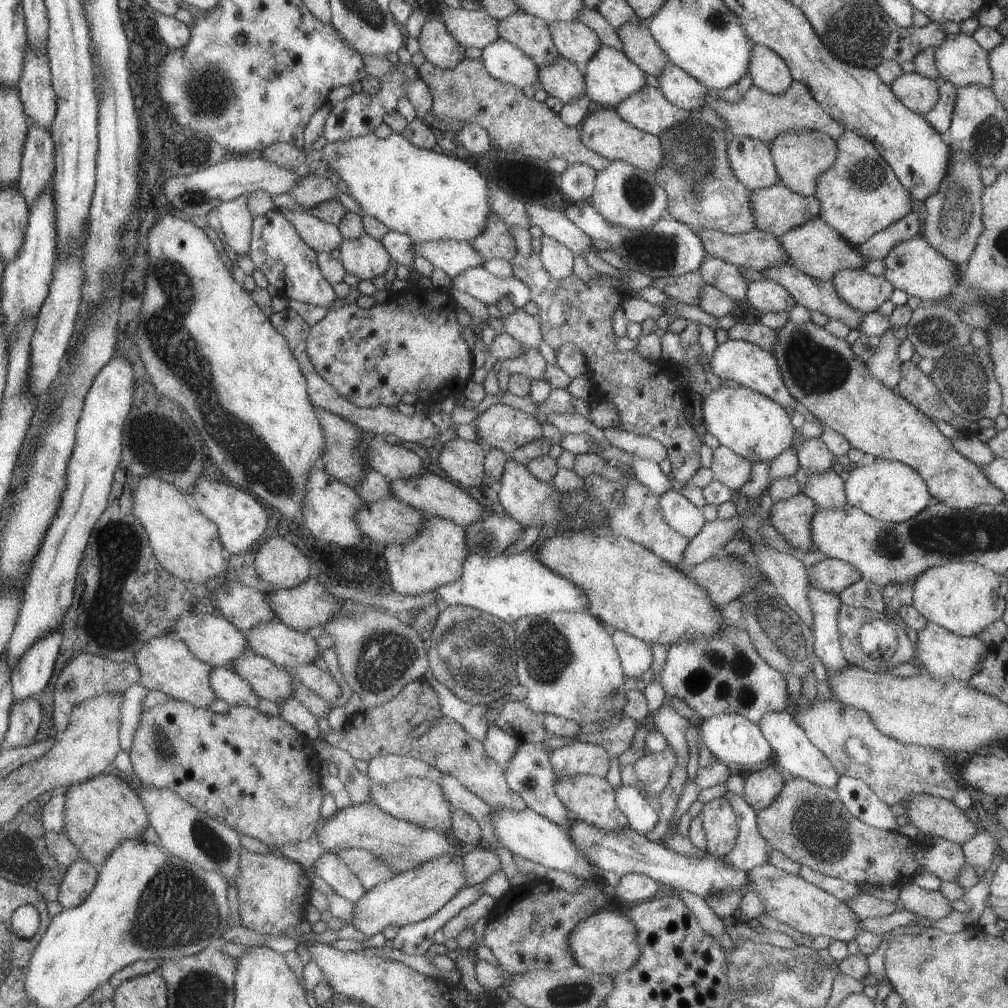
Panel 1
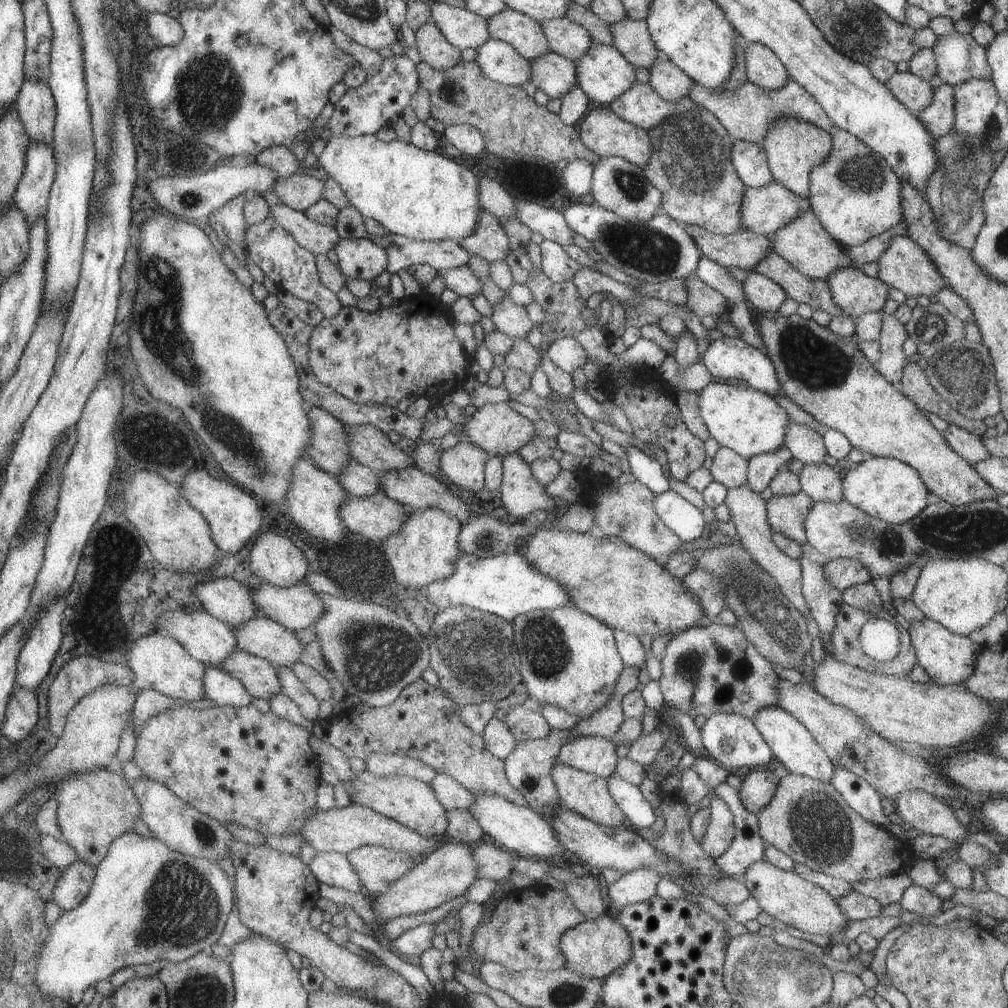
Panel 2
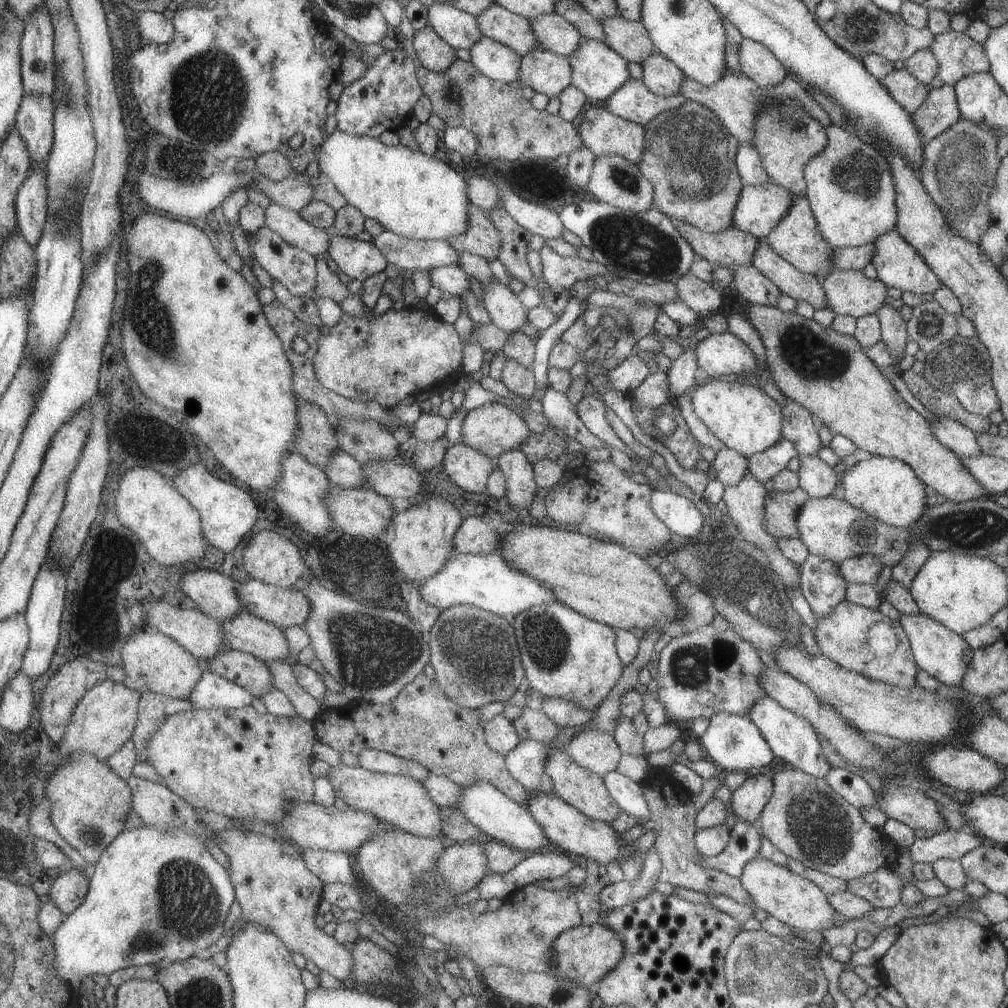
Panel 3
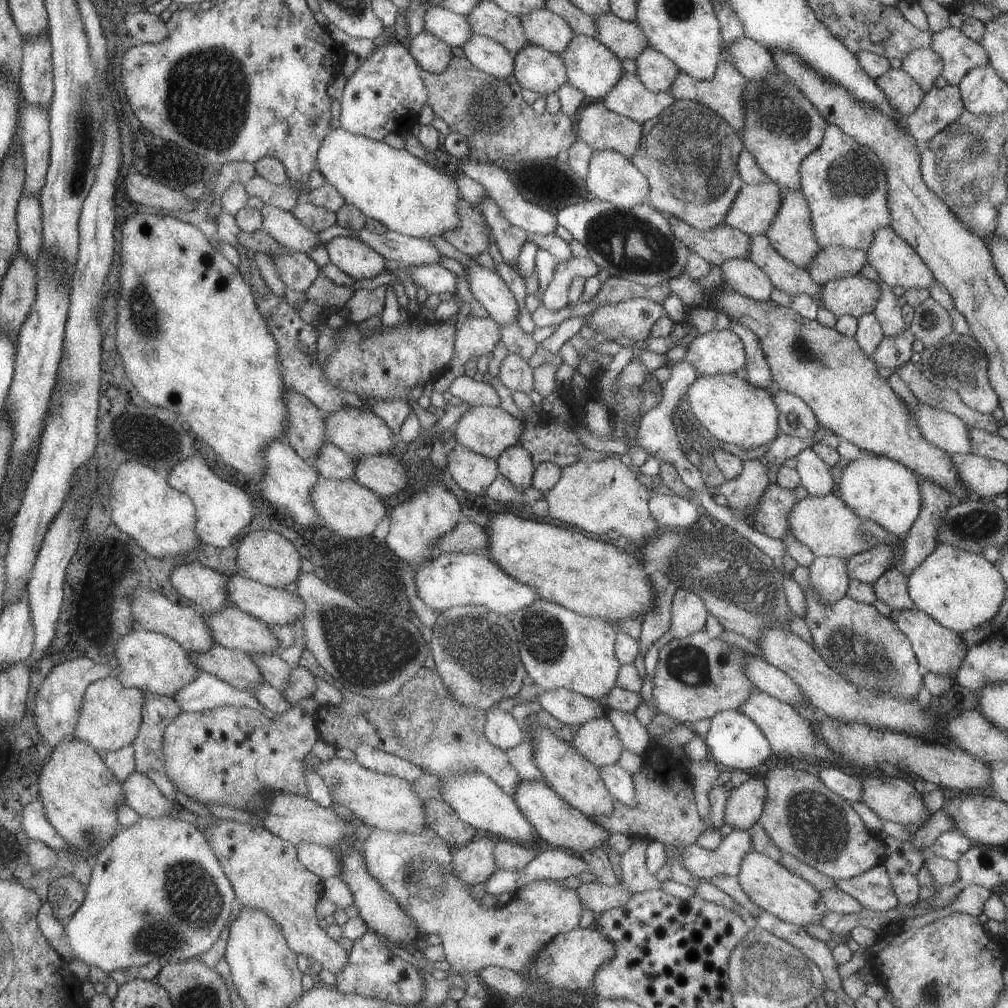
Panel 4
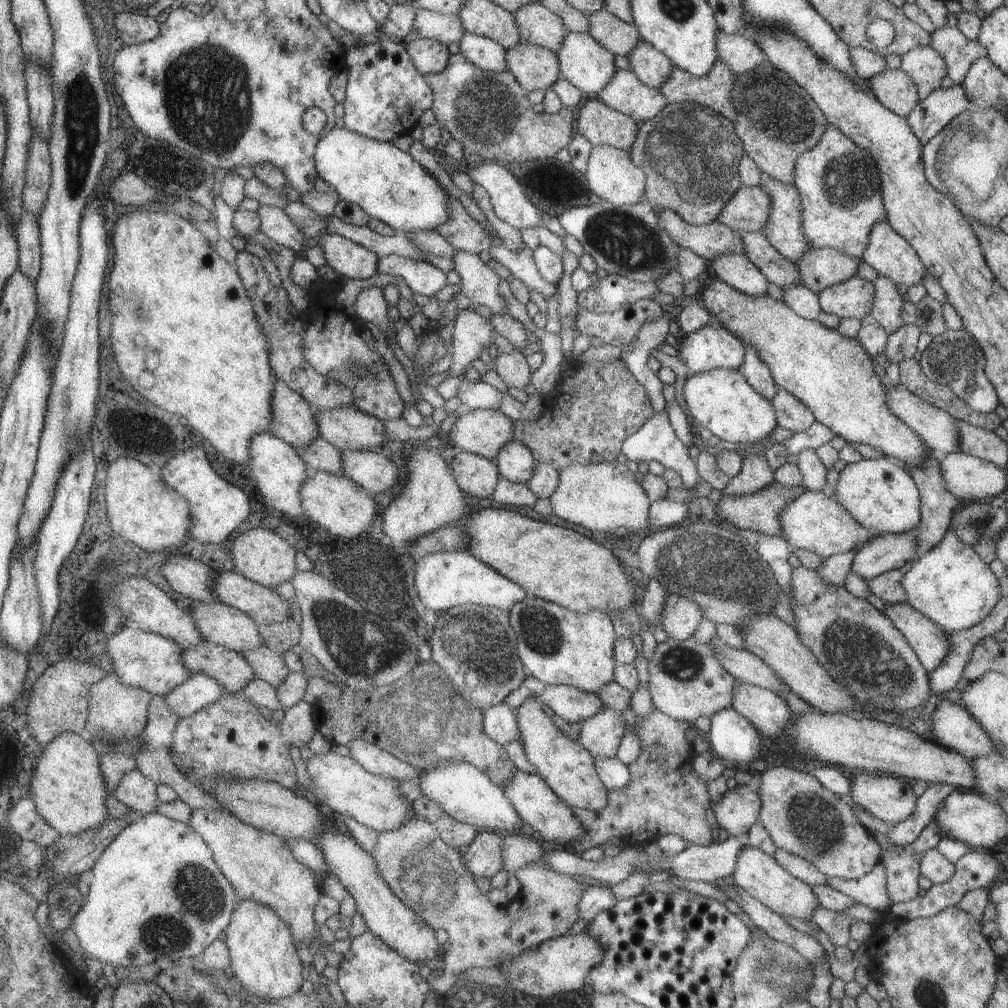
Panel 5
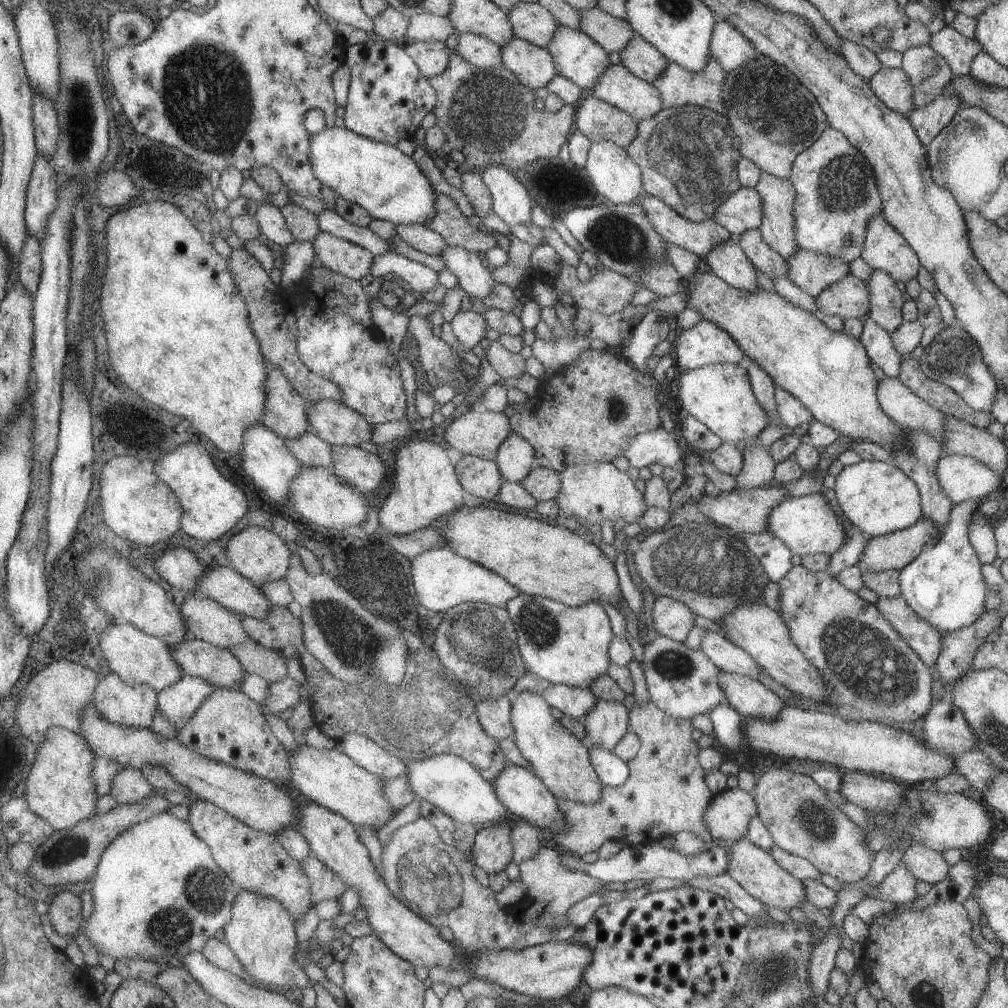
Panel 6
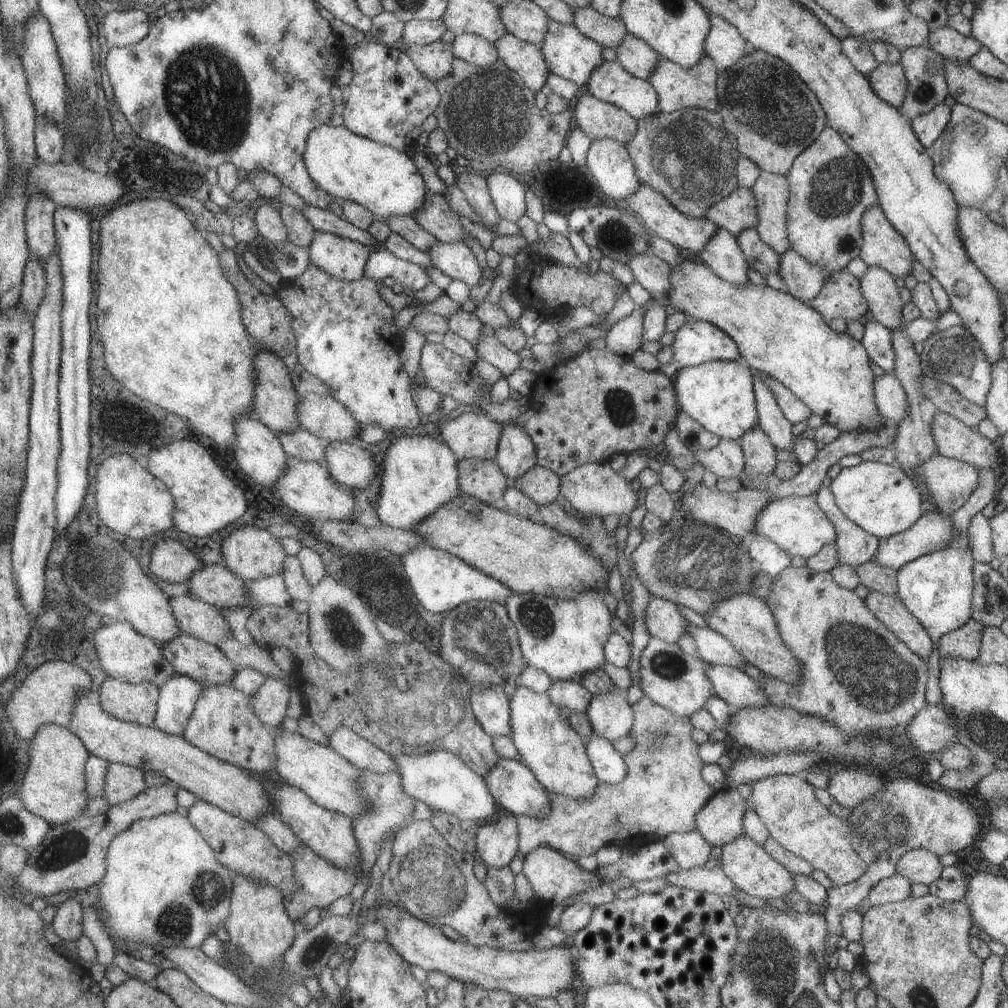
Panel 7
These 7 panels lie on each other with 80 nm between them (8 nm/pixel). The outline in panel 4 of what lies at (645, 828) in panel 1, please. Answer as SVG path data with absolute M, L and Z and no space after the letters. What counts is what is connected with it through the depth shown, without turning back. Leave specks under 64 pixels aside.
M617 763L600 768L598 772L603 785L614 800L623 806L635 806L637 808L634 782L630 774L621 770Z

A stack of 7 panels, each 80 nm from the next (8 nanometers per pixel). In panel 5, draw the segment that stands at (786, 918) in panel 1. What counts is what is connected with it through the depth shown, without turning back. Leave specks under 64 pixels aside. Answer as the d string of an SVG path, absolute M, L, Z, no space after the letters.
M746 843L736 857L736 866L731 878L748 896L755 898L762 906L781 918L789 916L805 921L818 907L811 887L791 877L791 874L780 868L771 856Z

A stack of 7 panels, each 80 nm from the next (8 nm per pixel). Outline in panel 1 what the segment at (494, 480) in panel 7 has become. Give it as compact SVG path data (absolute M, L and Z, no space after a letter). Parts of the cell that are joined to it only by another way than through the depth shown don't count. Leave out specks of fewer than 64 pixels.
M459 437L450 440L443 438L442 445L438 465L447 479L461 486L484 486L483 463L486 454L479 442L466 441Z

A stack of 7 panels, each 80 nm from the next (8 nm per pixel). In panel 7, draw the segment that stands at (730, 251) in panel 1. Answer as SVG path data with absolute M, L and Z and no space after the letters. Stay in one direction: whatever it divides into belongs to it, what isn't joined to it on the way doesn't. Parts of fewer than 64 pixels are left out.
M640 183L637 186L637 190L631 196L627 196L627 199L621 203L621 206L628 209L629 212L637 214L645 228L652 234L659 236L659 238L680 250L690 250L693 253L701 252L701 248L707 244L707 240L711 240L711 236L715 236L715 232L719 230L707 218L693 219L689 218L689 216L684 216L679 210L673 208L659 192L655 192L647 184Z

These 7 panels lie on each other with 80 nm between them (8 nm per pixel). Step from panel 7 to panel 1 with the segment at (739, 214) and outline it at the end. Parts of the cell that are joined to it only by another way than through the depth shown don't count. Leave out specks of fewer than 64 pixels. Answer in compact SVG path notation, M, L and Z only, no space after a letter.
M779 180L774 185L753 189L748 199L754 228L774 237L818 216L819 201L815 195L802 197Z

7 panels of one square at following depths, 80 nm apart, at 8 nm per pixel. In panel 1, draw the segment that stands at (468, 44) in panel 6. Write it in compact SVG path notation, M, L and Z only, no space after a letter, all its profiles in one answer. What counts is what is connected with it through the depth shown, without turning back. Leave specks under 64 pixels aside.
M497 37L481 49L484 69L491 78L509 83L517 88L535 85L538 82L538 68L535 63L514 44Z

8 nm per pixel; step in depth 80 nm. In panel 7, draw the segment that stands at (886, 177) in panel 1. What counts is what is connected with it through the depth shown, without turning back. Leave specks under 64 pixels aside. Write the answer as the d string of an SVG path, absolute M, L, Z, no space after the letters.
M823 128L819 137L794 160L784 177L789 186L787 200L787 240L790 250L809 264L838 272L859 256L861 216L879 200L863 160L843 142L833 128Z

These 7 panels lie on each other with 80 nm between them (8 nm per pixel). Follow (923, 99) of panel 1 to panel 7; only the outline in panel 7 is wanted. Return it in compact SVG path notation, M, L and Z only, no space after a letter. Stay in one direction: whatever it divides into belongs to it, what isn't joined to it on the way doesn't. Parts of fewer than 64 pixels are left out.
M899 63L878 64L866 80L880 100L893 108L901 106L907 92L907 80Z

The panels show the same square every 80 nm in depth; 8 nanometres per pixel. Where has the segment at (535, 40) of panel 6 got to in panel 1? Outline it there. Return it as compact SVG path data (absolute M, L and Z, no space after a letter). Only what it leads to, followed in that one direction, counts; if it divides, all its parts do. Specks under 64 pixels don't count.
M575 20L548 22L547 26L558 56L574 62L583 71L586 62L601 46L597 35Z

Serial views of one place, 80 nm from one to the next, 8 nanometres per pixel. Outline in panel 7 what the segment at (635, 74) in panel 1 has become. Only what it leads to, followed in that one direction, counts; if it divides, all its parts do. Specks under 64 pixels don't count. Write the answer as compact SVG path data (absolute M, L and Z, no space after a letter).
M552 19L548 20L547 32L539 48L549 68L549 73L566 79L577 87L587 84L591 72L603 62L602 47L597 42L581 35L581 32L578 32L572 25L557 23Z

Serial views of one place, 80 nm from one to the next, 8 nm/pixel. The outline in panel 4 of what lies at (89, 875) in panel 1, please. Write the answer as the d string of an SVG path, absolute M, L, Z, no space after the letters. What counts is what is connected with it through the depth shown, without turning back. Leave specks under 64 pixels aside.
M63 873L50 884L48 902L53 906L57 920L68 922L83 907L87 889L75 874Z

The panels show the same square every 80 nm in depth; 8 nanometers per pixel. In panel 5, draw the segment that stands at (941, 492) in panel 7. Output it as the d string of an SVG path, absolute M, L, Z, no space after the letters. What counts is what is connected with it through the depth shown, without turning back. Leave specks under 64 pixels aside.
M960 451L941 455L938 466L947 492L963 504L986 501L1006 488L1005 469Z

